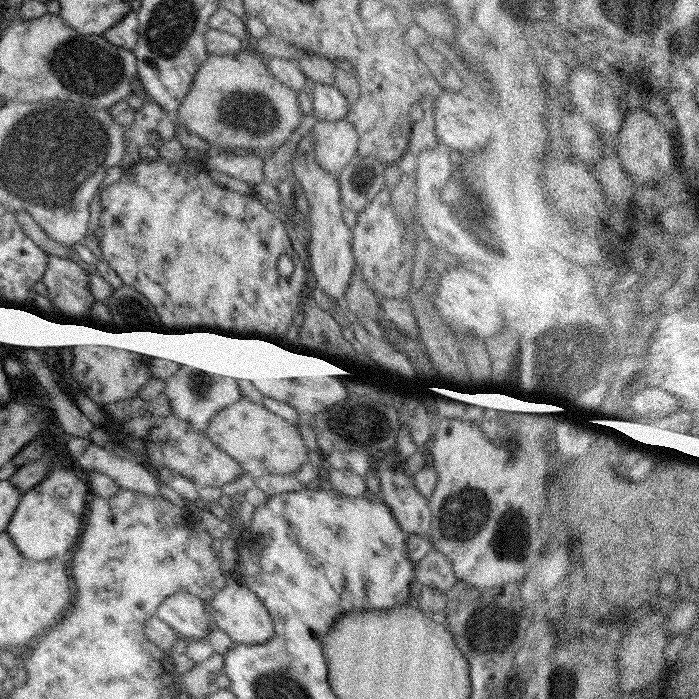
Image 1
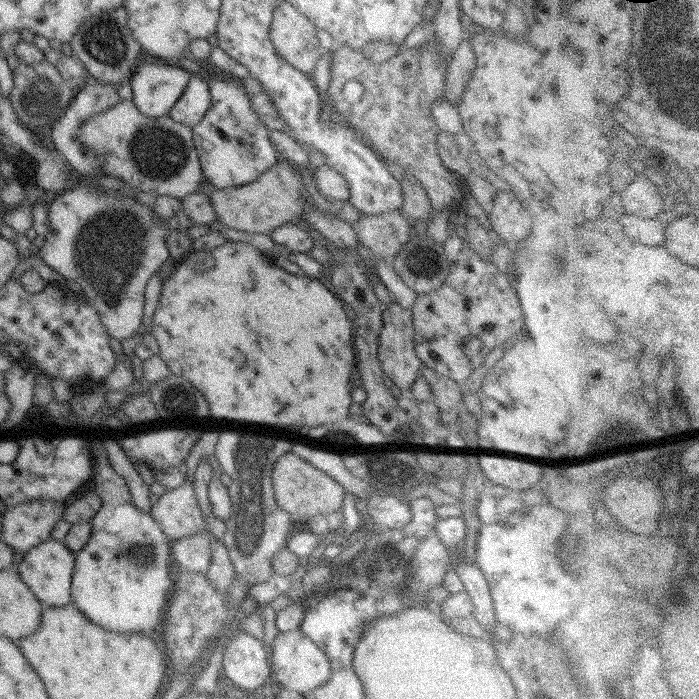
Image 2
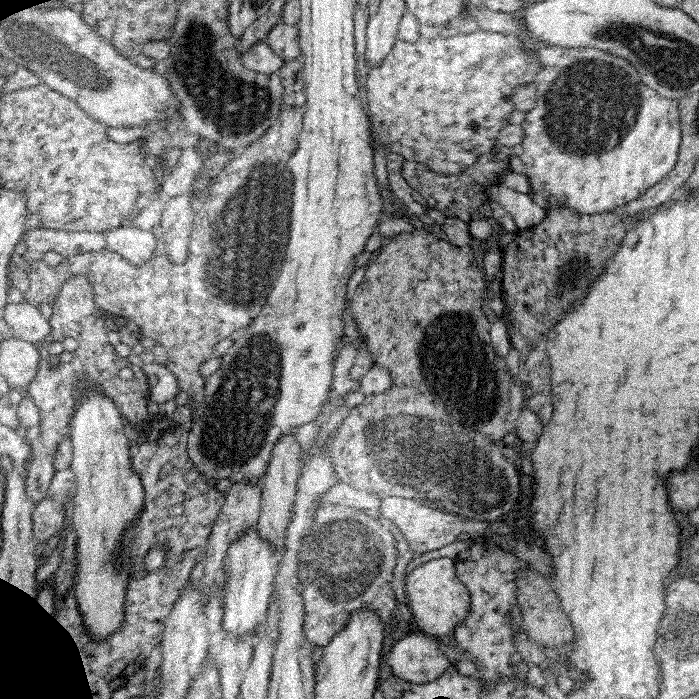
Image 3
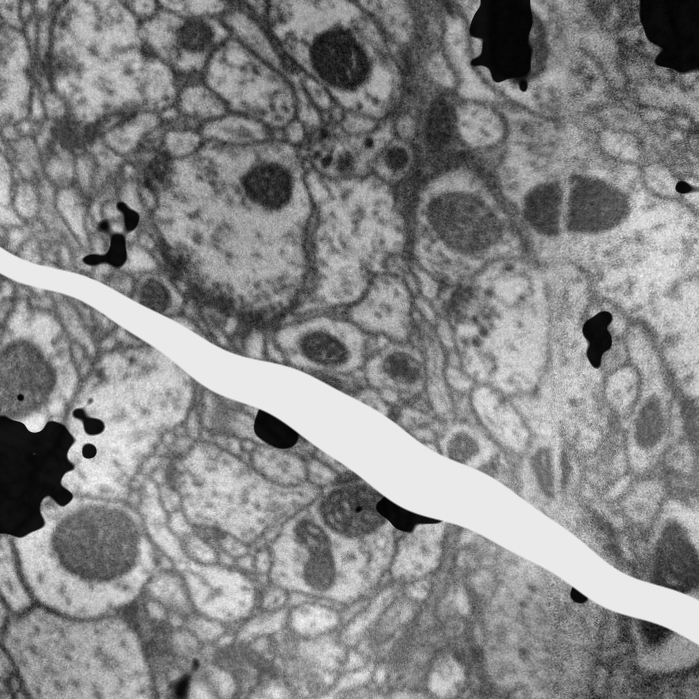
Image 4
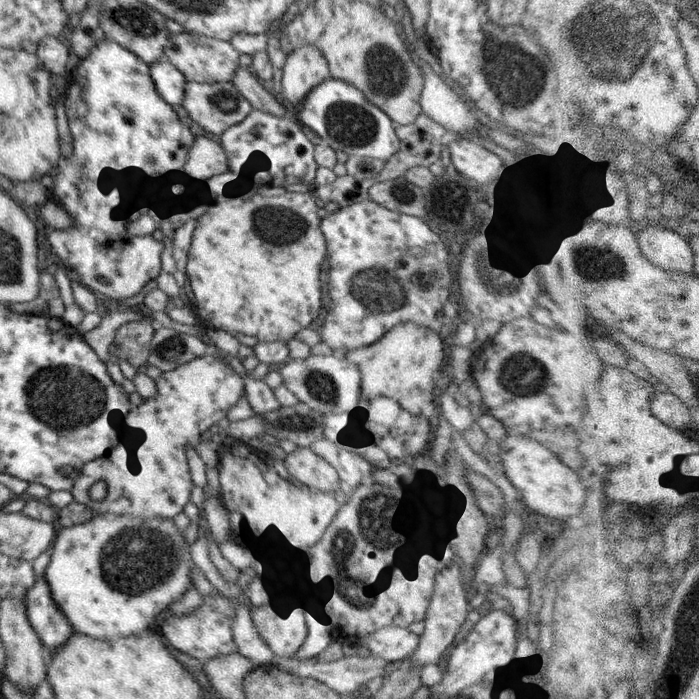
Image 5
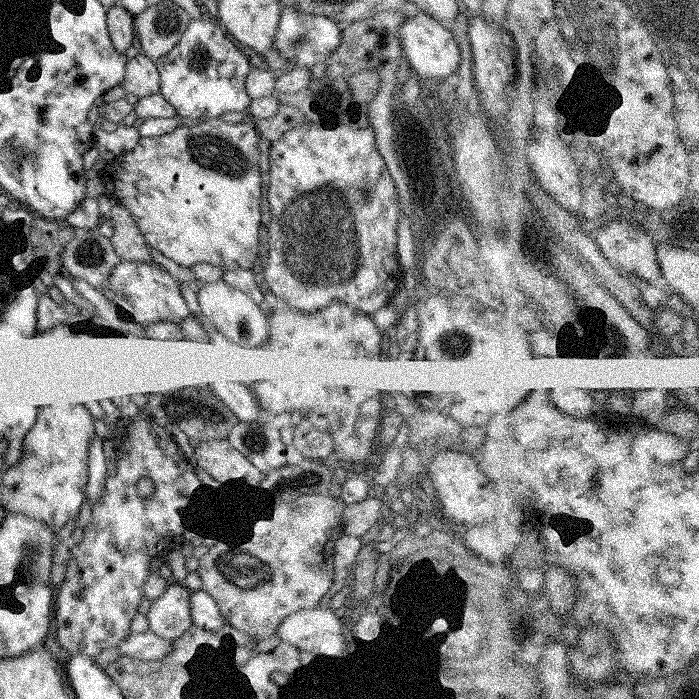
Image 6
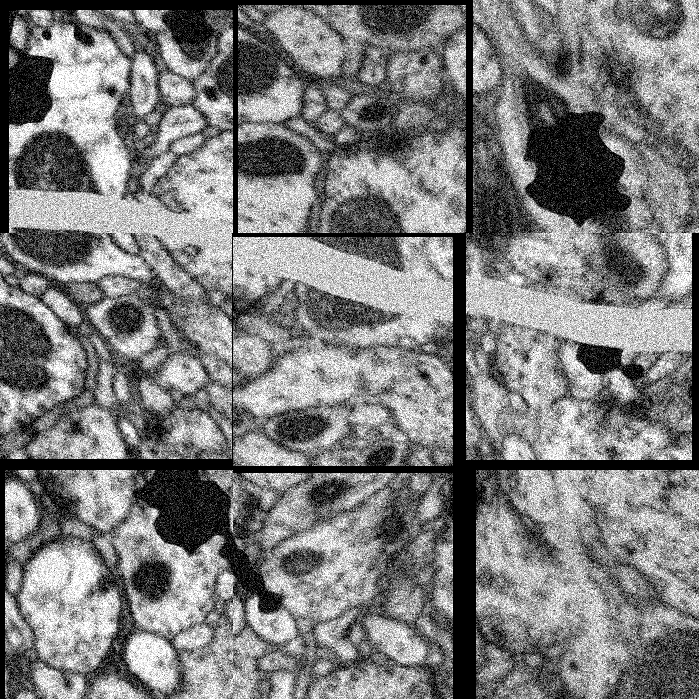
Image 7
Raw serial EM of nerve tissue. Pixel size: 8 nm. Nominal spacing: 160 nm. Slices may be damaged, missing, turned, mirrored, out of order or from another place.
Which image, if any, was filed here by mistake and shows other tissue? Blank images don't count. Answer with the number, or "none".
3

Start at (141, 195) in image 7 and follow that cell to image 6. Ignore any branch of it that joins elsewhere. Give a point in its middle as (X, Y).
(141, 292)

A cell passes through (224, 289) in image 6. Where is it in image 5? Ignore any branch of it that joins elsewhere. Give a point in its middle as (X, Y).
(328, 384)

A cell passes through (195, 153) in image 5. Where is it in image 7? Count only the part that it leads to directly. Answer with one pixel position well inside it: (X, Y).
(178, 92)

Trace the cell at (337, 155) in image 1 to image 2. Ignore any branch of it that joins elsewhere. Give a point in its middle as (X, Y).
(385, 235)

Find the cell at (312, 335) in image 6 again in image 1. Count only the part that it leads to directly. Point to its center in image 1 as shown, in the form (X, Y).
(329, 250)

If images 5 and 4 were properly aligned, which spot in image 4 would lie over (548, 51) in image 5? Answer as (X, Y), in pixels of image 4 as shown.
(559, 8)

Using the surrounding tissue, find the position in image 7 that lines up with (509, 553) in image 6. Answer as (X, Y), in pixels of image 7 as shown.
(576, 540)

